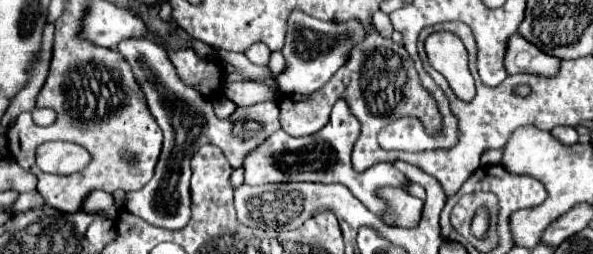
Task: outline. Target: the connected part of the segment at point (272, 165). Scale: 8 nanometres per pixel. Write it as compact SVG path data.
M340 99L326 127L308 137L290 137L282 129L270 135L262 145L250 151L244 161L244 183L246 185L264 185L264 183L282 183L282 181L312 181L312 183L342 183L354 197L358 197L376 217L380 217L388 207L384 201L376 199L376 191L382 187L402 187L404 175L392 163L376 163L366 171L356 171L350 163L350 141L356 139L356 130L360 123L350 115L348 105Z

